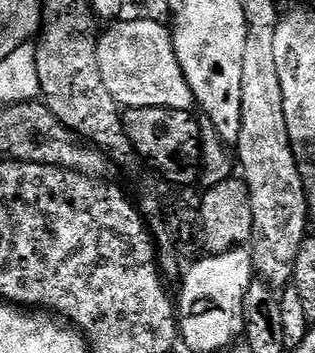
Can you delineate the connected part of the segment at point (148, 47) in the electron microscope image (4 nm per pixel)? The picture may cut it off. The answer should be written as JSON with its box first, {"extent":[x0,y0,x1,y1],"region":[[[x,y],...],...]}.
{"extent":[98,20,196,110],"region":[[[126,20],[111,24],[107,28],[111,29],[98,39],[98,70],[108,95],[123,110],[144,107],[193,110],[196,102],[174,54],[171,30],[158,21]]]}

